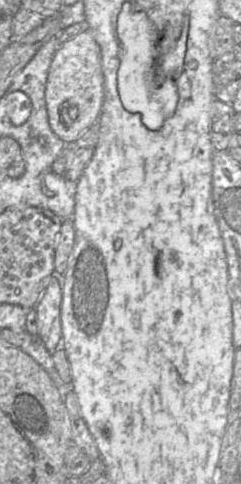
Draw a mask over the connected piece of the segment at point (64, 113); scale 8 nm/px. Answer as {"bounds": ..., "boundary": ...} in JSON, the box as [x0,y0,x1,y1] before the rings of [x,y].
{"bounds":[46,27,103,143],"boundary":[[[85,27],[73,38],[60,43],[55,52],[46,84],[46,108],[51,129],[65,143],[74,142],[98,121],[103,98],[100,48]]]}

